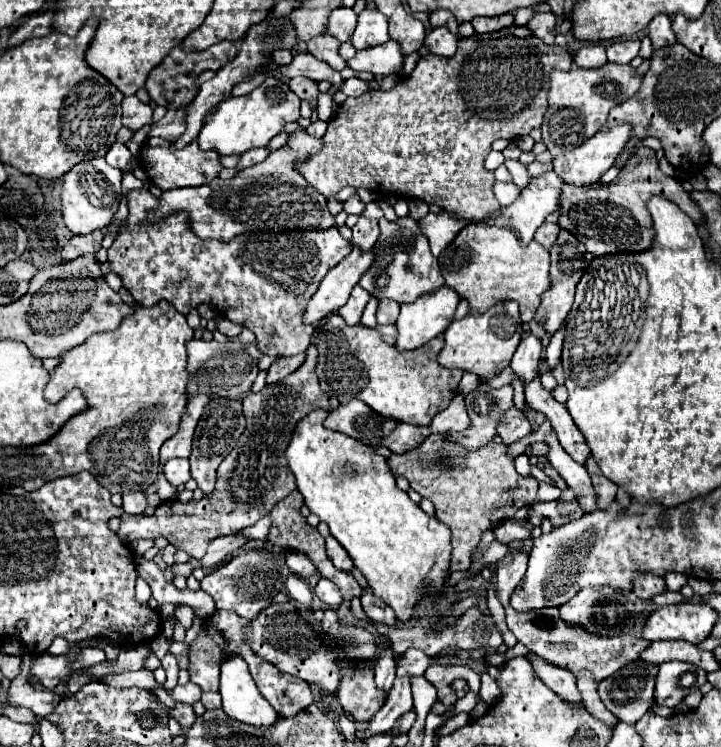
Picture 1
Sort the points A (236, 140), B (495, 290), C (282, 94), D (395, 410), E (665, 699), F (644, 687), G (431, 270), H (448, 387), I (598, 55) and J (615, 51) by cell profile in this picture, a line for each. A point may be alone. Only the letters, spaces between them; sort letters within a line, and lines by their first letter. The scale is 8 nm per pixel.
A C
B
D H
E
F
G
I
J

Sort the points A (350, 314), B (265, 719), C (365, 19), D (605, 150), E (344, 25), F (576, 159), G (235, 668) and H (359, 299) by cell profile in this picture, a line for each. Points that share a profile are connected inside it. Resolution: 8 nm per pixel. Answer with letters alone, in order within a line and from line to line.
A H
B G
C
D F
E

